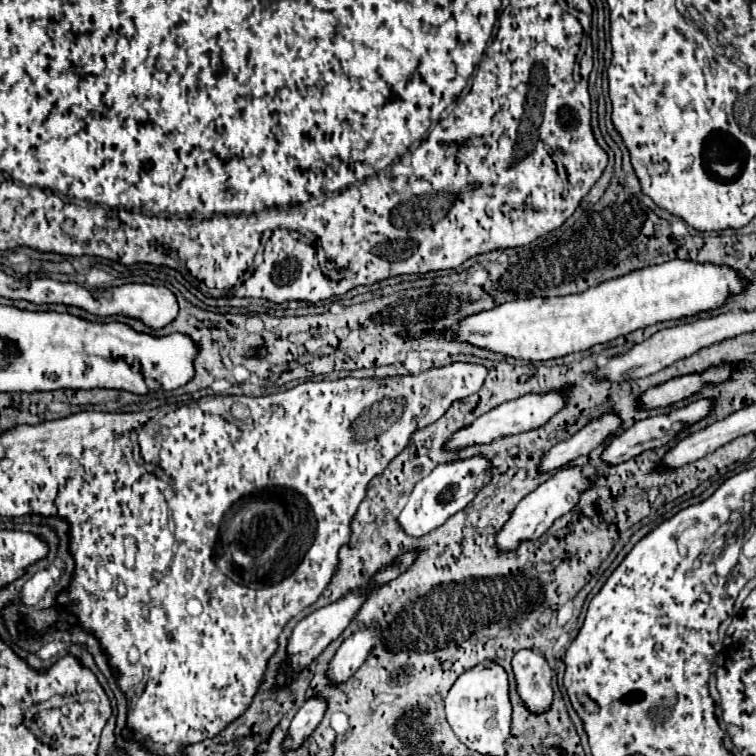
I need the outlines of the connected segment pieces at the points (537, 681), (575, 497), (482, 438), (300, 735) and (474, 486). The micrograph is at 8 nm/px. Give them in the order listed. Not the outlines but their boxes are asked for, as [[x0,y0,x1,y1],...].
[[513,650,553,712],[495,466,591,550],[449,388,567,450],[283,694,327,748],[397,454,491,538]]

